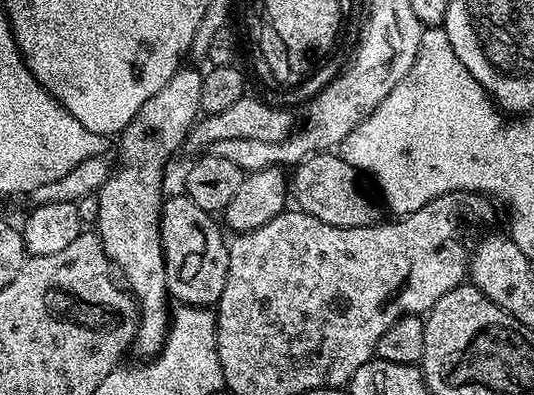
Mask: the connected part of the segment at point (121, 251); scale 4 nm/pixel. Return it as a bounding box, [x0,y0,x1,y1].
[94,68,203,360]

